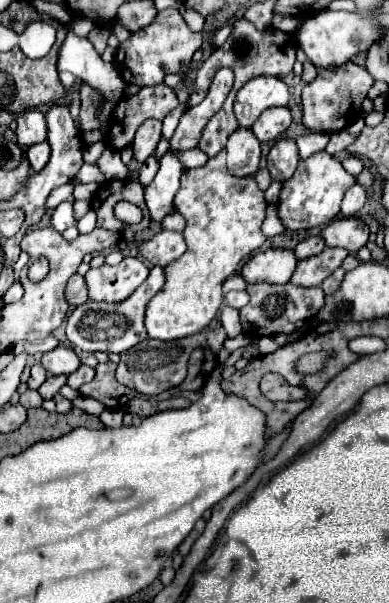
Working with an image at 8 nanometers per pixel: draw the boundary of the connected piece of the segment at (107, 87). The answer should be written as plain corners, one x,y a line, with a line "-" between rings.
67,32
67,38
59,50
57,68
71,72
77,79
91,84
103,94
103,108
105,116
111,114
115,100
123,94
125,82
115,70
113,64
103,62
103,58
97,54
89,38
77,36
75,32

